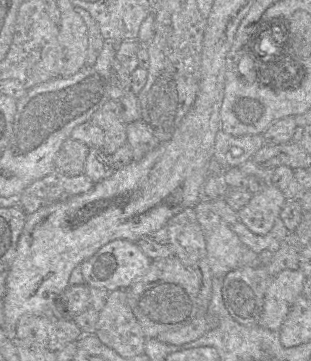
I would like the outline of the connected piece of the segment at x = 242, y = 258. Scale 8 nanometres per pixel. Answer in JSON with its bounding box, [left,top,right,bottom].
[193,200,261,278]

